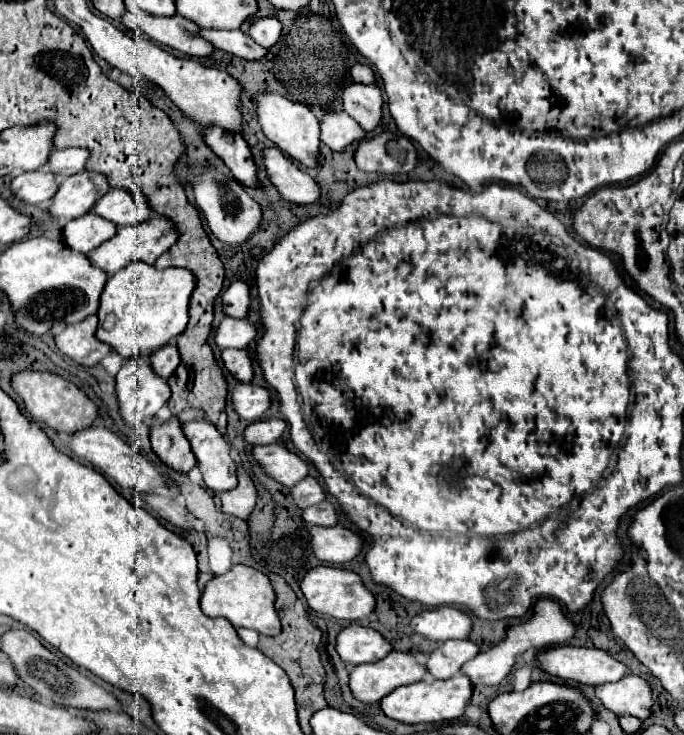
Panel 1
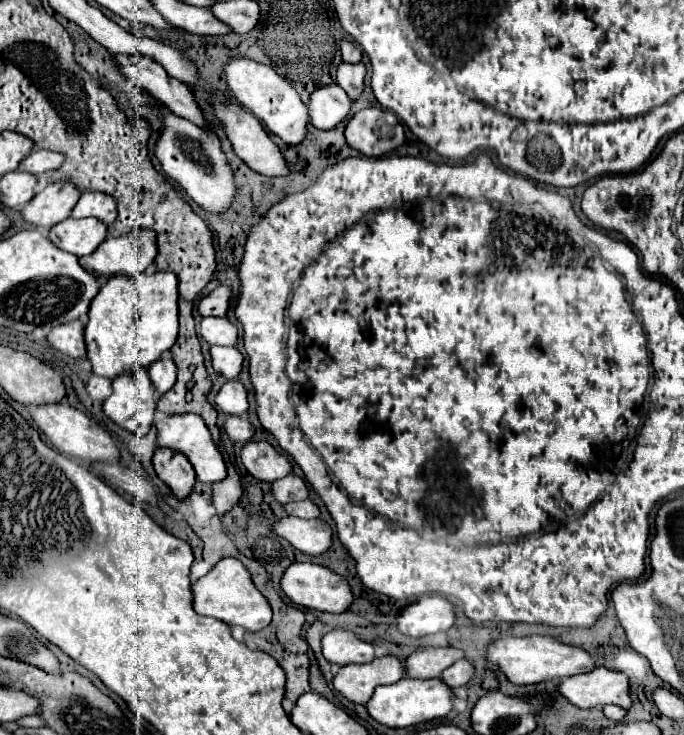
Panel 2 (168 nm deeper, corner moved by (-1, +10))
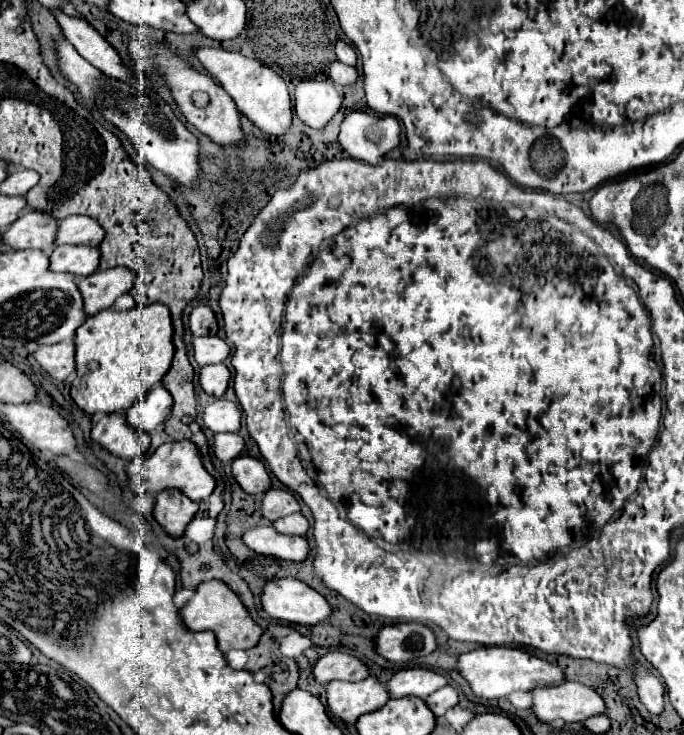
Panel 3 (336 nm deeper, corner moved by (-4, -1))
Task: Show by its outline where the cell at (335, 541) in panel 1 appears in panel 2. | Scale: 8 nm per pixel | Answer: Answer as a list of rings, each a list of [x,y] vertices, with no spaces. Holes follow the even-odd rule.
[[[284,517],[272,527],[280,537],[290,541],[298,551],[308,555],[322,555],[332,547],[332,527],[322,519]]]

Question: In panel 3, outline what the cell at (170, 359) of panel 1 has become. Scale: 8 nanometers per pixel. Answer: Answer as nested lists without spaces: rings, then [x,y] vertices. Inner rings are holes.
[[[157,384],[155,388],[151,388],[147,396],[139,398],[127,410],[127,420],[137,432],[149,434],[159,424],[163,424],[169,414],[171,414],[171,396],[169,392],[165,392],[161,384]]]

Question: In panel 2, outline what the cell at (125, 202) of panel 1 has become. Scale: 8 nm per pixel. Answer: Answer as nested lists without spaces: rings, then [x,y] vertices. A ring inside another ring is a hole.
[[[92,191],[82,193],[80,201],[72,209],[72,217],[74,219],[98,217],[108,225],[108,223],[116,221],[116,201],[112,201],[112,197],[108,197],[108,193],[92,193]]]

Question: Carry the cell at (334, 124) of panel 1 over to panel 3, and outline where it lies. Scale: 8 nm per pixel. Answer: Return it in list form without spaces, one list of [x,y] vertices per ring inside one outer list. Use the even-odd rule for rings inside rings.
[[[301,80],[295,86],[295,112],[311,128],[321,130],[341,108],[341,94],[333,82]]]

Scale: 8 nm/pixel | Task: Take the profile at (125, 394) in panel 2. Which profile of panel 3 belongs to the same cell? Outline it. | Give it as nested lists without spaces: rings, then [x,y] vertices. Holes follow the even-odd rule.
[[[125,414],[101,416],[91,430],[91,440],[117,458],[133,460],[141,454],[139,432],[127,424],[129,422],[125,420]]]

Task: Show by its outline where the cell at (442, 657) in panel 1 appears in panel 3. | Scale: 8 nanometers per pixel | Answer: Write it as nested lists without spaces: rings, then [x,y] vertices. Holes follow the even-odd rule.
[[[411,668],[411,670],[399,670],[393,674],[393,678],[387,682],[387,690],[391,698],[403,698],[403,696],[415,696],[415,698],[427,698],[435,690],[443,688],[447,684],[445,676],[423,670],[423,668]]]

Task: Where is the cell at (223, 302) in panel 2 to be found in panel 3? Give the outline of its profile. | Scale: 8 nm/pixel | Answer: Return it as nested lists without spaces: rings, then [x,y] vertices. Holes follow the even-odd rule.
[[[207,304],[193,308],[193,312],[189,314],[189,332],[193,336],[215,336],[217,330],[217,318]]]

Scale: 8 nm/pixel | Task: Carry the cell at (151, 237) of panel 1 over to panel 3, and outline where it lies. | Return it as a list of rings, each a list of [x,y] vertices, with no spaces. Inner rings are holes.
[[[111,268],[99,270],[87,278],[77,280],[77,288],[83,296],[83,312],[95,316],[101,310],[107,310],[121,294],[129,292],[135,282],[135,272],[129,268]]]

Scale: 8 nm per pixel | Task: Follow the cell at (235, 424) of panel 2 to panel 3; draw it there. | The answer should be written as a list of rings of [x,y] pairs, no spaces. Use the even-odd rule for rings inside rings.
[[[215,434],[213,438],[213,452],[219,462],[229,462],[239,456],[243,450],[243,438],[239,434]]]

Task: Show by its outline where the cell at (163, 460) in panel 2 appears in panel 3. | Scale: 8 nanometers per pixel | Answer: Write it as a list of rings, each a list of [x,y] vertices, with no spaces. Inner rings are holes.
[[[165,490],[155,496],[153,518],[171,538],[181,538],[187,524],[193,520],[197,504],[177,490]]]

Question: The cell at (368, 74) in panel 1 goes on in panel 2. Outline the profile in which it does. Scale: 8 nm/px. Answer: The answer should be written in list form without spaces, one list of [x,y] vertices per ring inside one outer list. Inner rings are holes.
[[[342,41],[342,59],[346,63],[360,63],[362,61],[362,51],[350,41]]]

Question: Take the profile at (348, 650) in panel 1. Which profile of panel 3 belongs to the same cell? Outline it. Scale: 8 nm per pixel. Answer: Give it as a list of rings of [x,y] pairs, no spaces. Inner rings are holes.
[[[329,652],[317,660],[313,666],[313,678],[317,682],[331,682],[331,680],[345,680],[345,682],[355,682],[363,680],[369,676],[369,668],[357,660],[351,654],[345,652]]]

